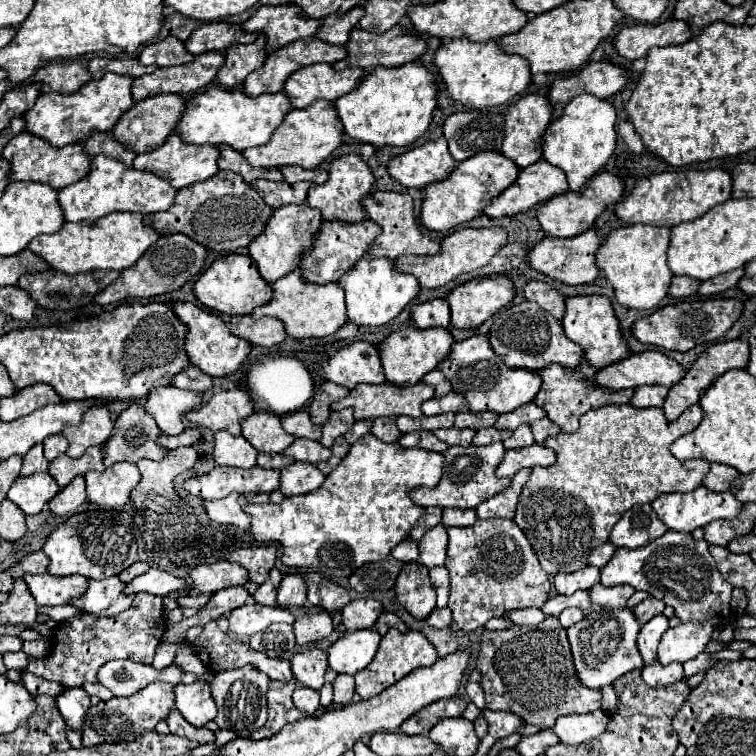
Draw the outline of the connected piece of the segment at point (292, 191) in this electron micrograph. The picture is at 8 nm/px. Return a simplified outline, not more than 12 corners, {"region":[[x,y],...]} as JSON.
{"region":[[258,179],[252,187],[272,209],[304,203],[308,181]]}

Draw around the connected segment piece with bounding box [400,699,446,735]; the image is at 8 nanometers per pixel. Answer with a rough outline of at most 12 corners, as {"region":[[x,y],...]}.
{"region":[[446,699],[422,707],[400,725],[406,735],[428,735],[446,717]]}

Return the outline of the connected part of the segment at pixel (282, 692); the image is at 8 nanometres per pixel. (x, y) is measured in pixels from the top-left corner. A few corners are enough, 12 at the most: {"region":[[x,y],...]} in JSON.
{"region":[[270,681],[268,721],[250,737],[270,739],[308,715],[296,709],[292,681]]}

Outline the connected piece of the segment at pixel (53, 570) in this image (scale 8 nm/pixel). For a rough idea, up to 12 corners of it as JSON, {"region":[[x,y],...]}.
{"region":[[80,511],[46,539],[50,575],[106,579],[138,561],[126,511]]}

